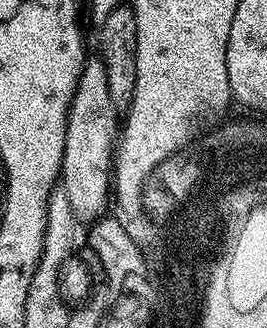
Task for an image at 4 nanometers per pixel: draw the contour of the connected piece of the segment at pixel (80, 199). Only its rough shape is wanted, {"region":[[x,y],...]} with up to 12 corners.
{"region":[[88,57],[67,113],[61,188],[81,220],[113,194],[121,114]]}

